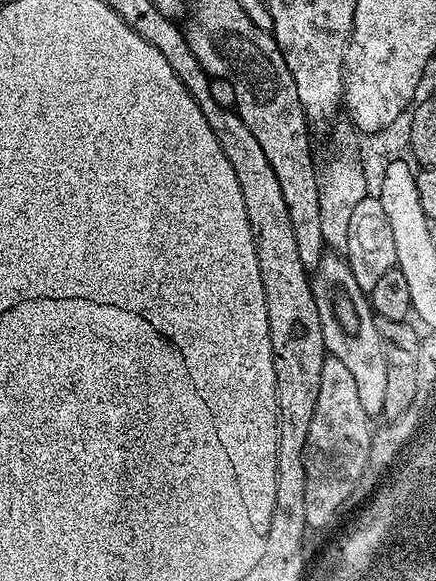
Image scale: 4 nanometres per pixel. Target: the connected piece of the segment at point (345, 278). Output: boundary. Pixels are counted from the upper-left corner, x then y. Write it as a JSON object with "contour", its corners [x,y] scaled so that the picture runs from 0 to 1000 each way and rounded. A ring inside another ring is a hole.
{"contour":[[[750,437],[743,442],[743,460],[727,460],[716,473],[716,492],[725,511],[725,532],[734,539],[734,566],[743,573],[743,594],[755,609],[780,614],[789,628],[807,640],[807,651],[817,654],[817,671],[826,676],[826,699],[835,711],[851,718],[867,718],[878,713],[881,687],[888,675],[890,635],[894,623],[888,618],[890,597],[878,580],[862,566],[858,532],[849,525],[842,503],[826,497],[826,491],[803,487],[817,484],[807,477],[807,463],[794,454],[791,444]]]}

